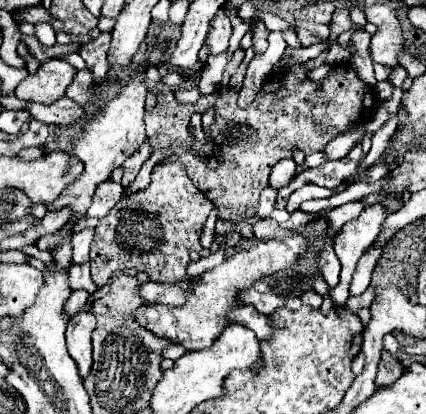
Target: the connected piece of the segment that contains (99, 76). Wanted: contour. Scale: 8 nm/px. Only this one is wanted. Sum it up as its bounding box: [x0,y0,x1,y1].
[78,32,112,86]

